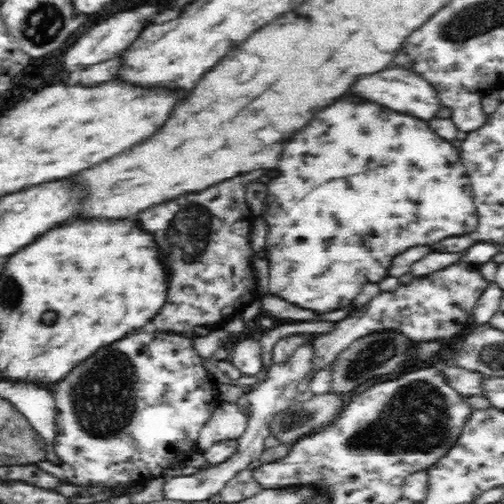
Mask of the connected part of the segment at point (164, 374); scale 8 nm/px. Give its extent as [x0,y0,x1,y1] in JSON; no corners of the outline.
[36,330,217,488]

